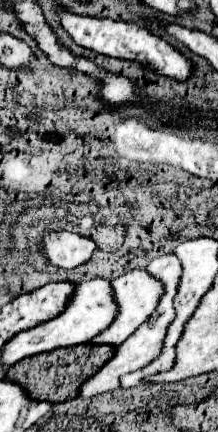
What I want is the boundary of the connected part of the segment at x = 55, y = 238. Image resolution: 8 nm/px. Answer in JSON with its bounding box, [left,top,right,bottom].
[43,232,95,270]

